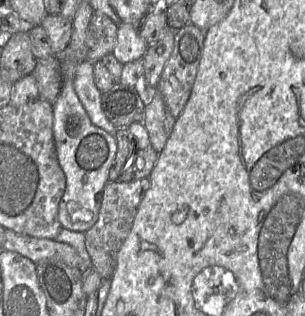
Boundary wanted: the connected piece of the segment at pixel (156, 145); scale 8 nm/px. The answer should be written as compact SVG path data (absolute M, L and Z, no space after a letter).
M158 92L151 102L145 105L143 124L148 132L151 147L160 153L172 132L176 118L172 116Z

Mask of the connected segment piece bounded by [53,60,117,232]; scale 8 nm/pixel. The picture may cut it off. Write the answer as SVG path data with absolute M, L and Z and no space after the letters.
M61 60L62 89L54 103L53 136L58 162L66 177L66 188L58 209L63 228L86 232L98 220L104 186L117 153L115 135L95 126L74 88L78 62Z

